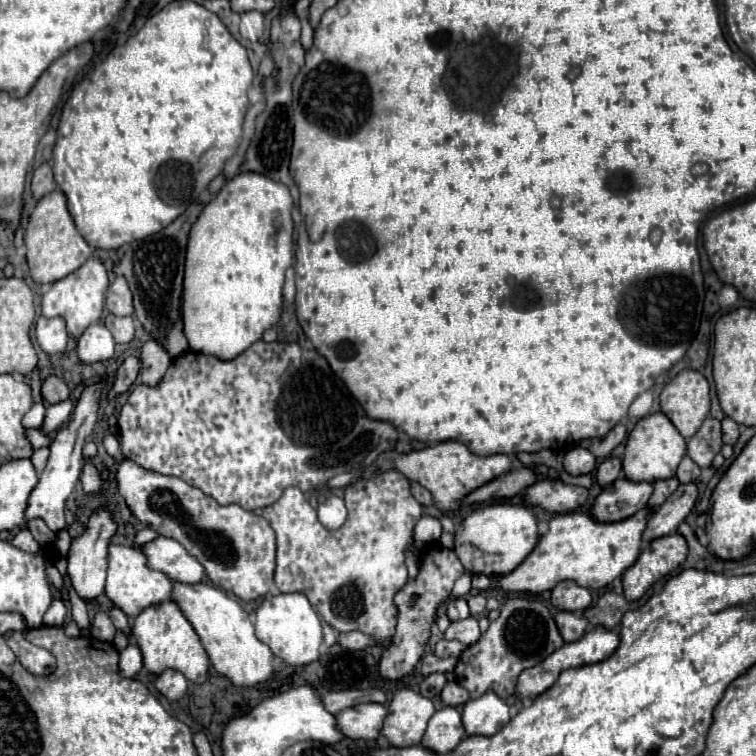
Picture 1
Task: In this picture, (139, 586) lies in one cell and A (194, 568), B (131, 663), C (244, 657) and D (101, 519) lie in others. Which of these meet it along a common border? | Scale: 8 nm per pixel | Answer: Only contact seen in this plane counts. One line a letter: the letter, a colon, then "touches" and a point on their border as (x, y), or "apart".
A: touches (154, 569)
B: apart
C: touches (172, 590)
D: touches (107, 567)

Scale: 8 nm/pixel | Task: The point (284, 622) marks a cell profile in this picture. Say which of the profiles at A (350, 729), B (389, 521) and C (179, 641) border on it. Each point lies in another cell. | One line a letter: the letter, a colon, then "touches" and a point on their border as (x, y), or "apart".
A: apart
B: touches (307, 599)
C: apart

